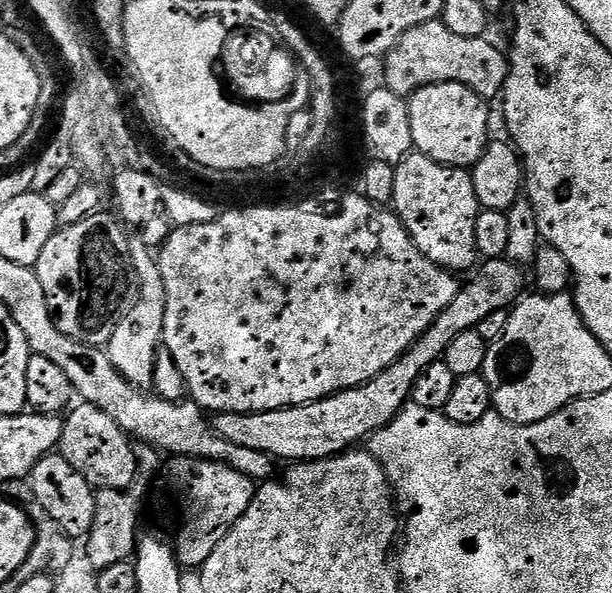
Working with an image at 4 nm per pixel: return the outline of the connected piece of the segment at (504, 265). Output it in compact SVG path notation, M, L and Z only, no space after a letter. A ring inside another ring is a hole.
M503 257L489 258L483 265L471 275L473 278L469 282L461 285L458 296L454 296L450 302L450 308L446 308L446 312L442 312L438 320L430 324L428 331L408 349L408 353L370 381L301 406L287 406L257 414L217 413L216 420L214 418L215 430L239 447L266 453L273 460L285 458L288 464L316 462L320 458L335 458L338 454L351 451L357 444L389 426L400 409L409 405L414 380L418 380L420 373L430 364L443 359L446 348L450 348L450 340L454 340L458 332L475 330L482 320L486 320L486 316L490 316L490 312L508 310L521 300L526 289L524 274L520 271L523 269L517 263Z

